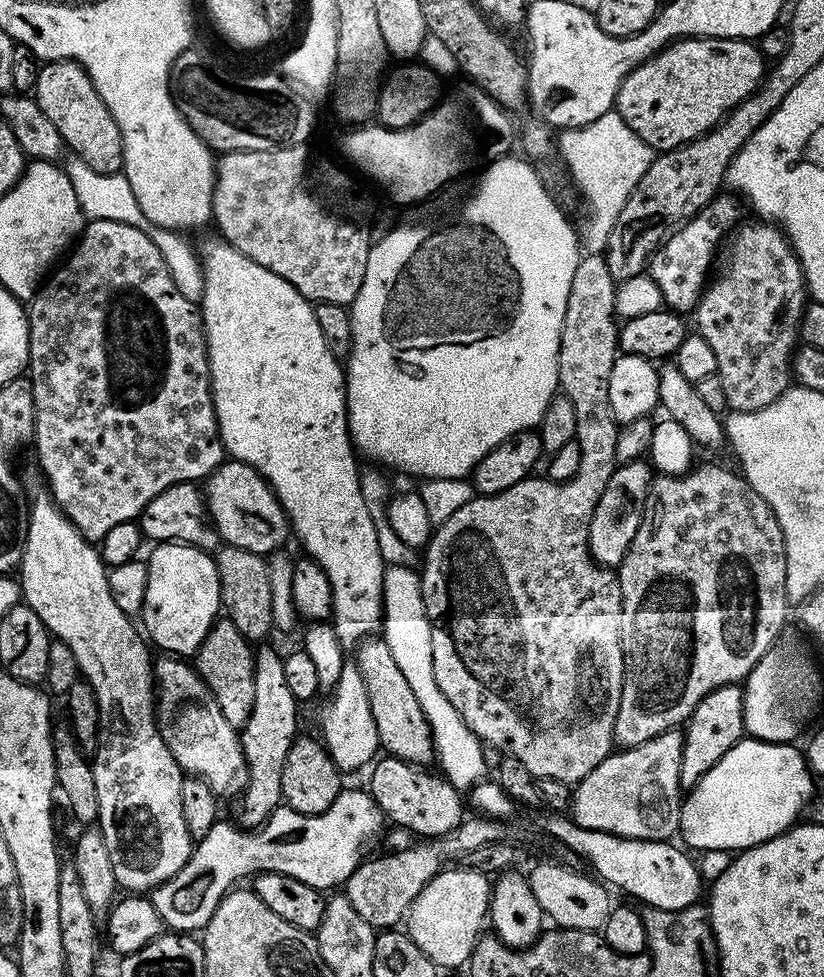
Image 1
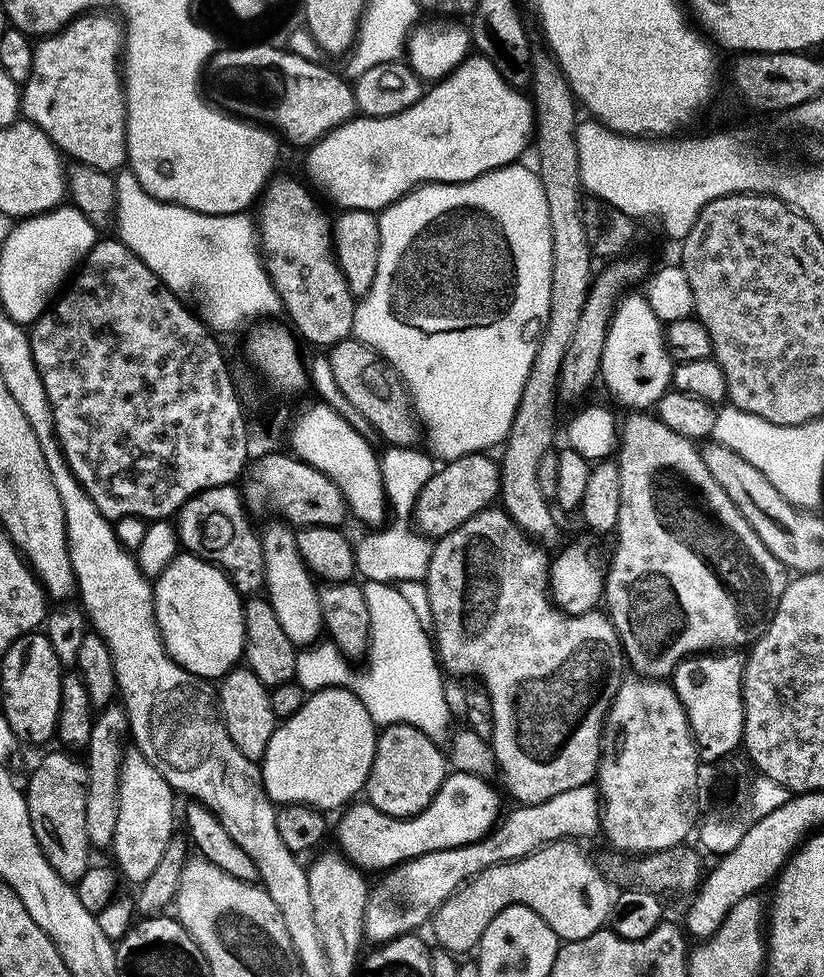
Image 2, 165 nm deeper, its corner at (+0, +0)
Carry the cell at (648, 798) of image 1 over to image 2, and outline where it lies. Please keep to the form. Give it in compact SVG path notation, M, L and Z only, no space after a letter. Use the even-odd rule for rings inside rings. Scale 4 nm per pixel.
M583 784L574 790L562 790L562 794L554 794L554 798L546 798L546 802L537 804L521 804L513 807L513 812L505 811L501 819L496 821L496 827L478 842L470 842L466 846L458 846L450 850L438 850L430 854L422 854L404 864L389 868L379 877L377 884L371 885L368 894L368 905L364 915L364 935L373 945L385 944L395 936L407 936L427 925L435 916L437 910L450 899L455 892L473 880L486 869L499 864L508 864L512 860L521 860L545 844L552 844L556 840L565 838L581 838L592 836L602 828L602 801L597 789L592 784Z

